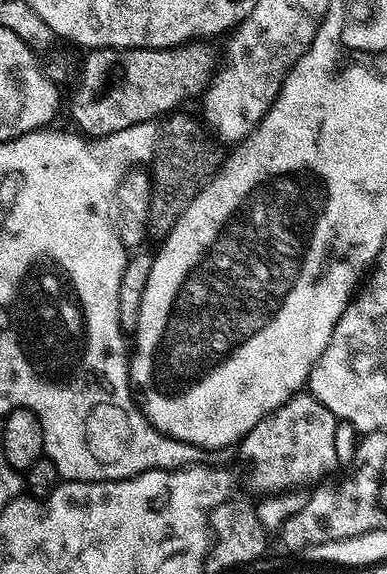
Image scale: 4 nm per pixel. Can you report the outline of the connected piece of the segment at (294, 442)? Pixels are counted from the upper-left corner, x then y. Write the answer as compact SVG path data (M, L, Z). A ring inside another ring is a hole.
M302 392L293 395L274 414L259 420L259 424L255 424L255 428L251 428L251 432L247 432L247 436L239 443L241 458L249 469L245 478L249 481L250 488L257 496L270 496L313 488L322 480L328 479L325 477L337 466L337 426L339 427L339 419L330 410L323 408L323 404L319 404L319 400L315 400L312 394Z

